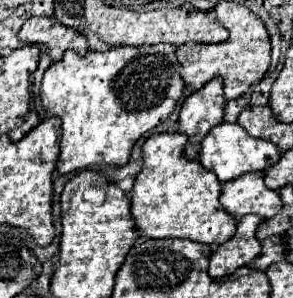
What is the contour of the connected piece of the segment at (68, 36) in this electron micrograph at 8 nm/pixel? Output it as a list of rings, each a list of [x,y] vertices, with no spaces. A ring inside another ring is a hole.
[[[37,16],[29,18],[23,24],[19,38],[27,44],[37,44],[41,48],[47,48],[55,62],[61,60],[67,50],[75,50],[81,56],[89,50],[89,44],[85,42],[83,34],[79,34],[73,28],[63,26],[53,16],[51,18],[37,18]]]

